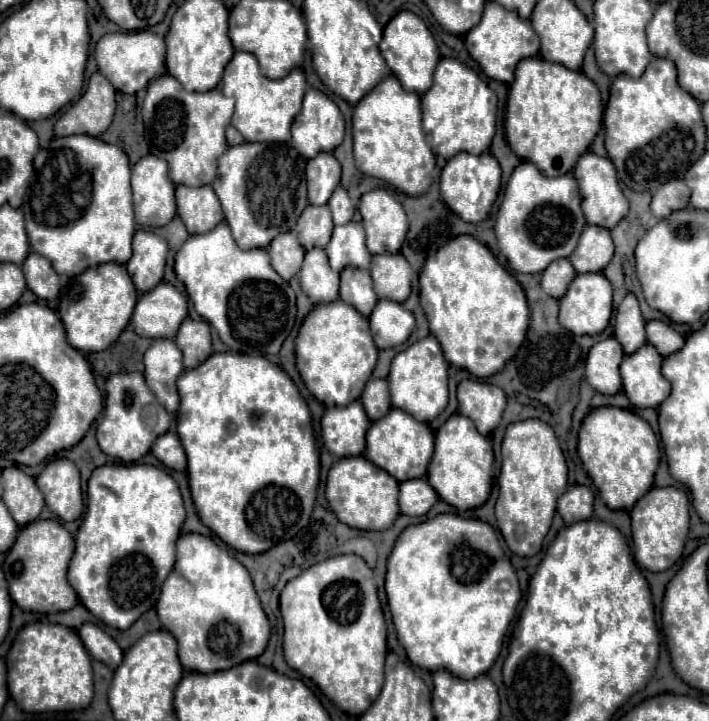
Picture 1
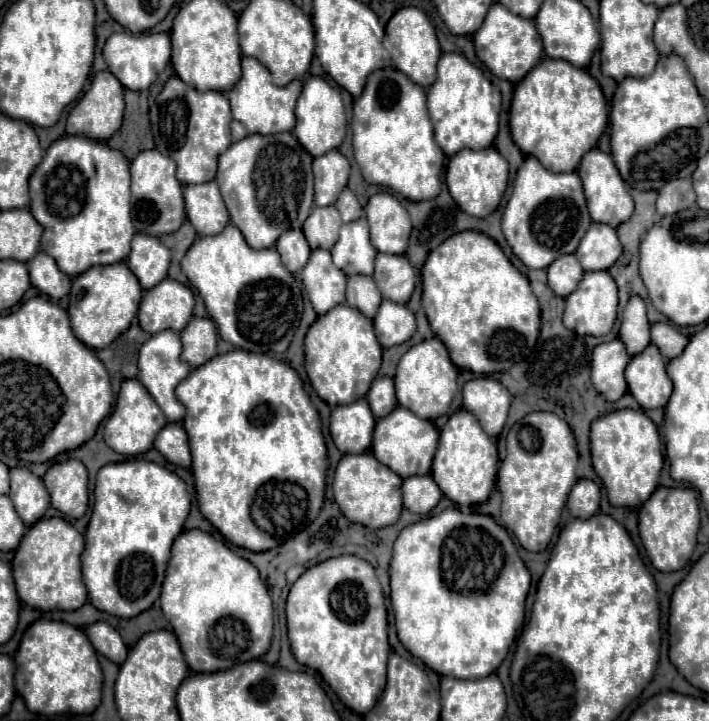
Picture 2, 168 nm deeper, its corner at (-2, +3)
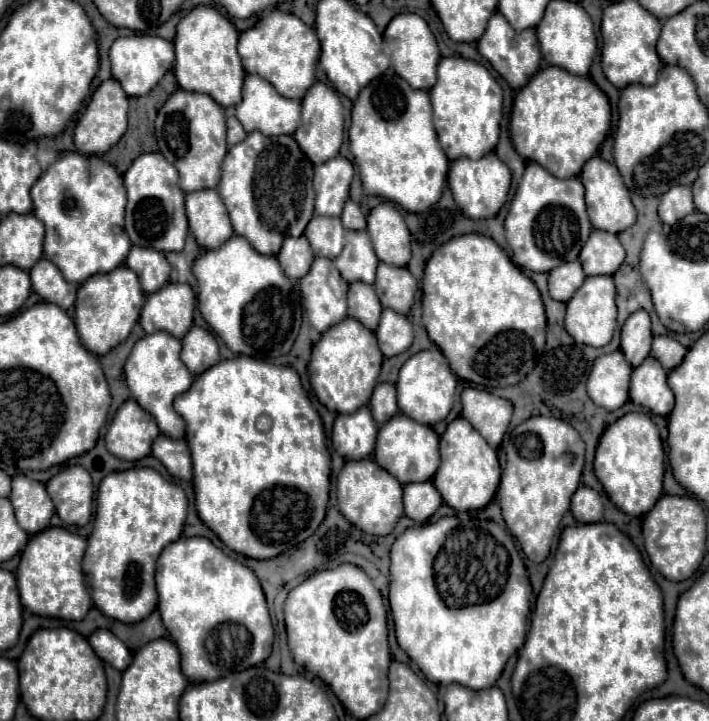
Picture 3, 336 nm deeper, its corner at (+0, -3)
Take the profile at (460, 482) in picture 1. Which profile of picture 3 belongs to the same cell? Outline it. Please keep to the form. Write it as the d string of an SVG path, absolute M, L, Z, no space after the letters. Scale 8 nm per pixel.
M453 419L441 435L441 465L433 477L433 485L439 489L443 501L457 511L483 509L494 498L499 477L501 467L497 461L497 451L483 441L467 419Z

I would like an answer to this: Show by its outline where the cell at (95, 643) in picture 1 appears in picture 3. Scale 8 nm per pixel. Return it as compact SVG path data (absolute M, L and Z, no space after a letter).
M107 629L93 631L89 637L89 645L95 649L99 659L103 659L105 663L113 665L119 671L127 669L127 665L131 663L131 651L125 647L125 643L121 639L117 639Z

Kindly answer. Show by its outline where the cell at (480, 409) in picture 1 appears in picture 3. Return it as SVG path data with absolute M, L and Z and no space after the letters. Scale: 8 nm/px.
M467 387L461 393L461 403L461 417L465 417L491 447L497 447L511 421L511 401L495 397L481 389Z

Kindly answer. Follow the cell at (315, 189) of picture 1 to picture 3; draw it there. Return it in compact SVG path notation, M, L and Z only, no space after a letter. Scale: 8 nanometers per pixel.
M335 157L331 161L325 161L323 165L317 165L315 167L315 177L313 177L313 189L317 193L315 215L341 215L343 203L349 197L351 179L353 179L353 165L345 157Z

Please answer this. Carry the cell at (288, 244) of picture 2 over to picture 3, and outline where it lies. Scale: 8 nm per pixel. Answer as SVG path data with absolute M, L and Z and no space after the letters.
M287 237L283 241L283 249L277 253L277 259L291 279L301 279L313 263L313 253L309 247L309 241L303 237Z

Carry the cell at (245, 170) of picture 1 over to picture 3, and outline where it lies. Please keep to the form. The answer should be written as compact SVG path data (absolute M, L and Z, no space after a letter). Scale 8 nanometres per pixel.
M255 131L227 151L217 191L229 211L233 231L247 237L255 251L275 255L283 239L287 235L299 237L313 217L315 193L311 179L313 165L291 135L265 137Z

